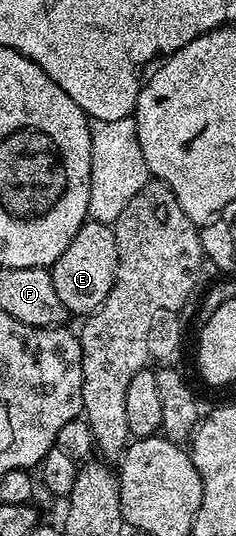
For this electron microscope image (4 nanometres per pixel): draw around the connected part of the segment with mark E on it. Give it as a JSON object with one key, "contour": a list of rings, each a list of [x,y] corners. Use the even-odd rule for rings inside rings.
{"contour":[[[84,222],[81,230],[77,230],[73,242],[65,246],[65,254],[61,254],[61,258],[57,258],[57,262],[49,268],[53,278],[53,290],[57,290],[57,298],[61,298],[68,313],[90,314],[99,309],[115,281],[118,261],[114,227],[109,224]]]}

